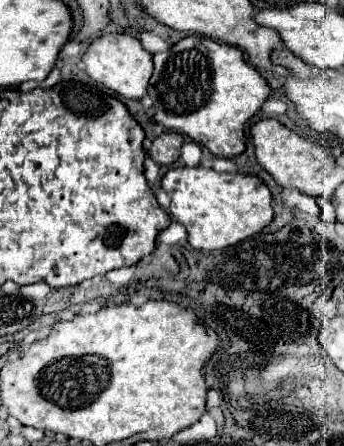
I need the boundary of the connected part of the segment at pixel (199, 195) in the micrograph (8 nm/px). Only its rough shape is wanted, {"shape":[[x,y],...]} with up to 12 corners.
{"shape":[[174,167],[170,215],[194,249],[234,245],[270,225],[256,175]]}

